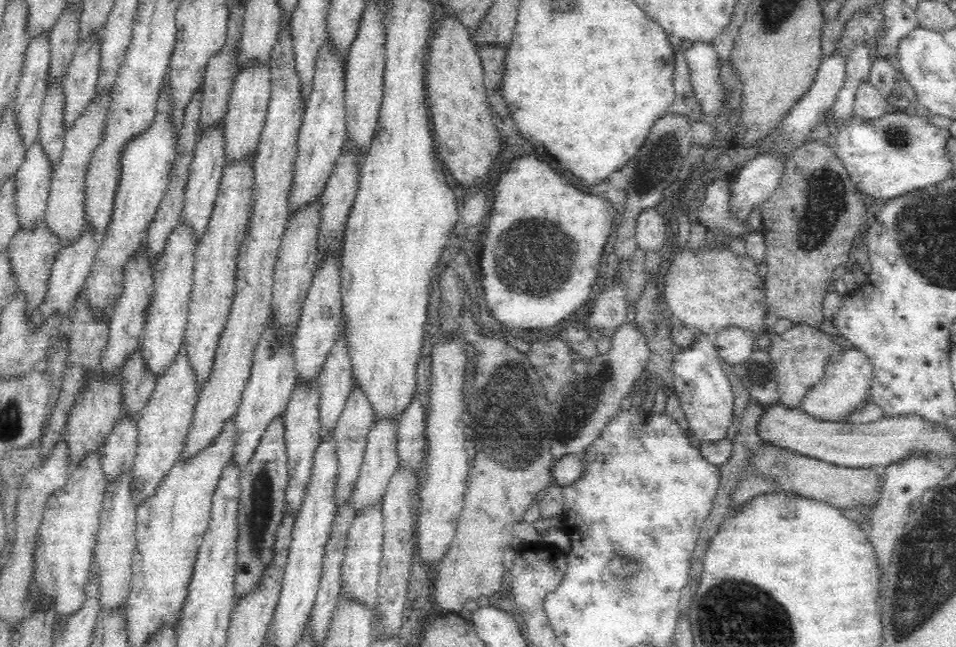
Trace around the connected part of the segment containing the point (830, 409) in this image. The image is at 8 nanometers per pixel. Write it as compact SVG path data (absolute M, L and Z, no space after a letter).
M859 346L832 348L824 354L824 372L812 384L810 390L802 398L800 408L823 420L837 420L848 416L865 398L869 397L871 382L874 380L876 369L872 359Z

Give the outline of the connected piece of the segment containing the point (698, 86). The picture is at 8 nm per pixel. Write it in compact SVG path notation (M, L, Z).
M697 41L683 53L696 97L704 106L706 120L709 121L712 114L720 109L720 102L724 98L718 81L717 52L711 43Z

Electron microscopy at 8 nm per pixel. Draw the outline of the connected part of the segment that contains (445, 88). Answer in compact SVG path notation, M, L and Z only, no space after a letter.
M453 15L446 17L431 40L431 49L427 58L427 94L432 112L431 122L435 133L436 149L440 160L449 174L456 178L462 188L476 188L488 176L496 157L501 154L503 138L496 128L493 112L488 106L488 92L485 85L483 66L479 54L473 49L469 39L470 32Z

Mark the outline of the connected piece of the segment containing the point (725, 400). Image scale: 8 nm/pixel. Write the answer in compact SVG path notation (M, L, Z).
M692 329L694 338L688 346L675 353L671 362L672 386L680 411L690 427L695 445L702 441L717 441L727 434L732 423L733 392L717 353L714 335L700 329Z

